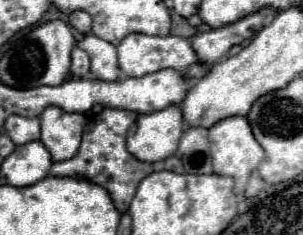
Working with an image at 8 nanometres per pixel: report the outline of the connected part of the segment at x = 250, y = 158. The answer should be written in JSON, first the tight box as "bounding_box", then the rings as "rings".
{"bounding_box":[208,117,264,195],"rings":[[[228,117],[228,119],[222,119],[214,127],[210,127],[208,139],[210,139],[210,153],[212,153],[214,173],[232,177],[236,181],[234,193],[242,195],[244,189],[246,189],[246,183],[248,183],[250,175],[252,175],[252,171],[256,171],[258,163],[264,159],[264,149],[254,139],[248,119],[246,117]]]}

